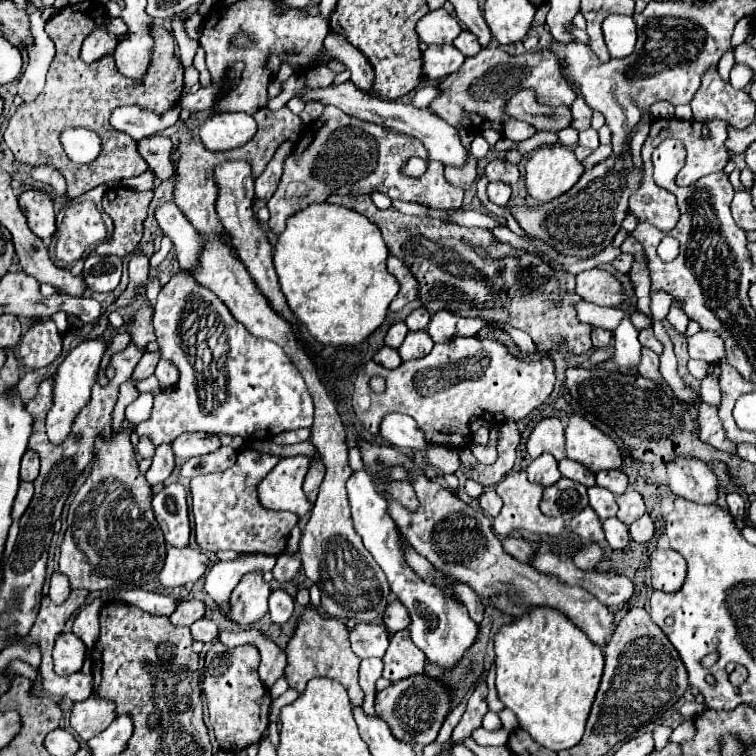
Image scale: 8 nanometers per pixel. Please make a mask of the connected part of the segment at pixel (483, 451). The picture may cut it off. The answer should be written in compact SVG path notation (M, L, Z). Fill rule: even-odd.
M476 444L476 446L472 448L472 454L474 454L474 458L476 458L480 464L494 464L496 458L498 458L498 452L496 452L494 446L480 446L480 444Z

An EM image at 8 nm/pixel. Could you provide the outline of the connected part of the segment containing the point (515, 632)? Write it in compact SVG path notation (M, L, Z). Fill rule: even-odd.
M534 608L500 628L494 638L494 652L498 698L516 714L518 726L552 751L576 746L584 736L584 726L604 668L600 646L588 640L588 636L558 610Z

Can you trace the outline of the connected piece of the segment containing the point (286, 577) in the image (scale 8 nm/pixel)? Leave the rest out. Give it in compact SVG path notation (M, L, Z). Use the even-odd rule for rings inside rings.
M282 554L282 556L278 558L278 562L276 562L276 566L272 568L272 574L274 574L274 580L276 580L278 584L286 584L286 582L290 582L290 580L296 578L296 574L300 572L300 568L302 568L300 558Z

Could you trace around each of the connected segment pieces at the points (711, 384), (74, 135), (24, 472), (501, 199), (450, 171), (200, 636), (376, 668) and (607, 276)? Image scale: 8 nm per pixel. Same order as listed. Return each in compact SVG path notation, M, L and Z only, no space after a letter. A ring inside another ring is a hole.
M706 376L706 378L702 380L700 394L702 394L702 400L704 400L706 404L712 404L714 408L718 408L718 402L722 400L722 396L720 396L720 390L718 390L718 380L716 380L716 378Z
M66 128L60 136L64 152L70 160L80 164L90 164L100 152L100 138L86 128Z
M26 450L26 454L22 456L22 464L20 464L20 478L26 482L32 482L38 476L38 468L40 468L38 454L34 450Z
M490 182L488 184L488 198L490 198L490 202L494 202L498 206L508 204L510 192L512 192L512 188L508 184L502 184L502 182Z
M470 156L468 164L462 168L446 166L446 178L452 186L458 186L462 190L468 190L476 182L476 170L474 170L474 156Z
M208 618L196 620L196 622L190 626L190 630L192 630L192 636L194 636L196 640L202 640L202 642L210 642L210 640L214 640L214 638L218 636L216 624L214 624L212 620L208 620Z
M380 658L362 660L362 664L360 664L360 686L362 686L364 694L366 694L362 708L364 708L364 712L369 716L376 716L374 710L376 688L378 688L378 690L384 690L384 688L390 684L388 680L380 678L380 674L382 674L382 660L380 660ZM378 678L380 678L380 680L378 680ZM376 680L378 680L378 682L376 682Z
M592 268L576 276L576 292L596 306L622 306L628 302L628 296L622 290L622 284L616 276L602 268Z

